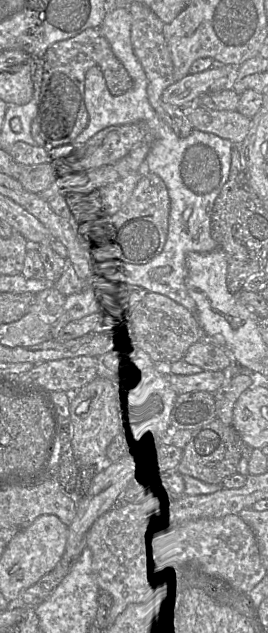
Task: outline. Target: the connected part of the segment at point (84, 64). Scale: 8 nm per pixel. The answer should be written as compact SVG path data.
M89 28L78 35L54 43L43 56L45 63L37 114L30 129L35 148L50 150L71 145L77 141L89 124L89 109L85 103L87 71L97 66L103 72L111 94L119 96L133 87L133 80L114 55L100 28Z

